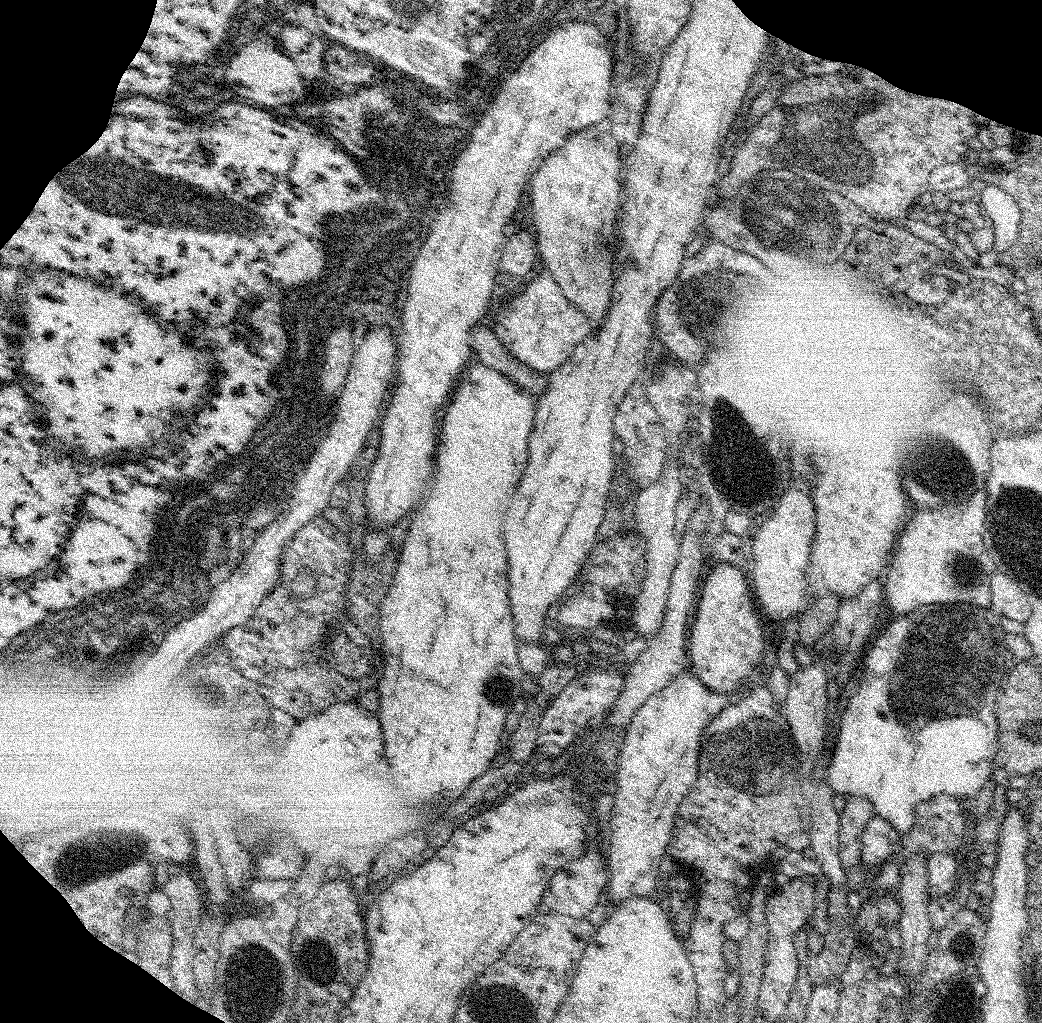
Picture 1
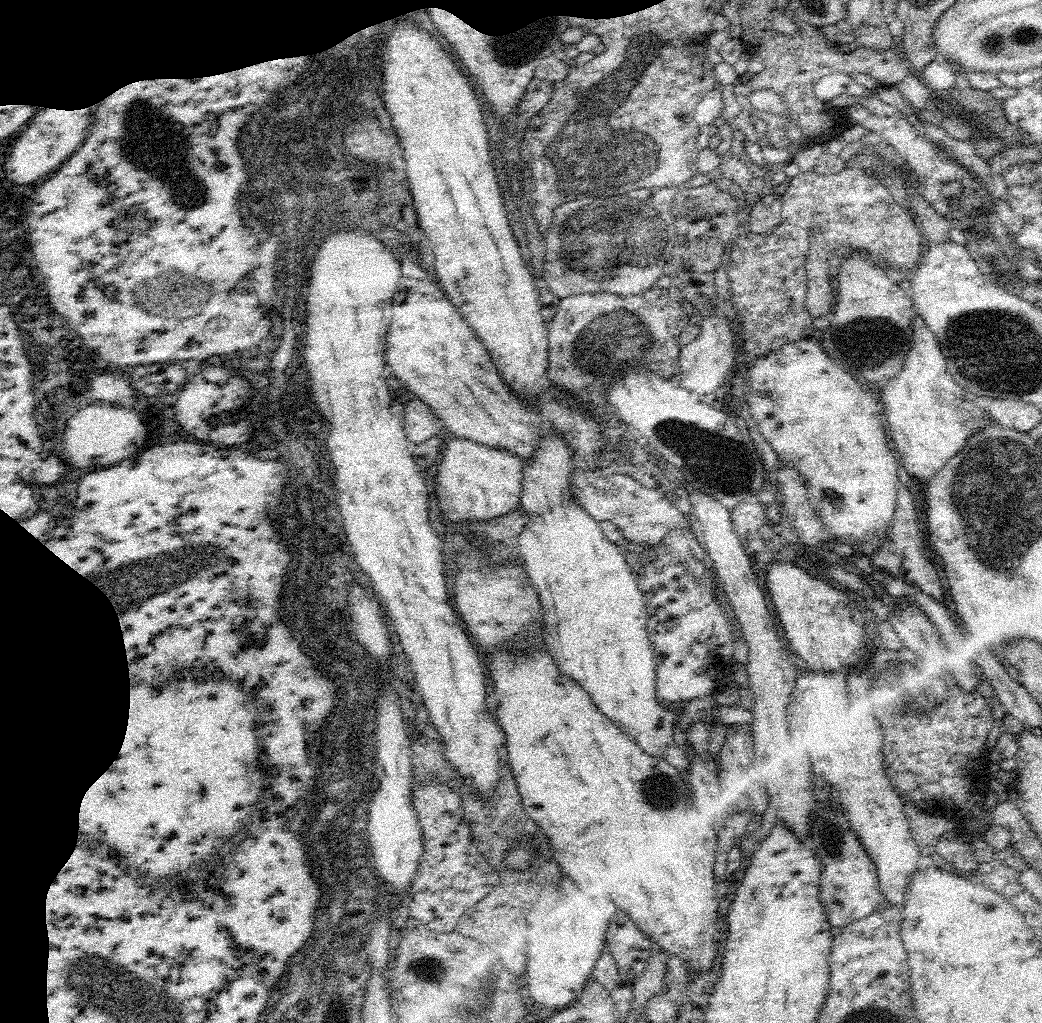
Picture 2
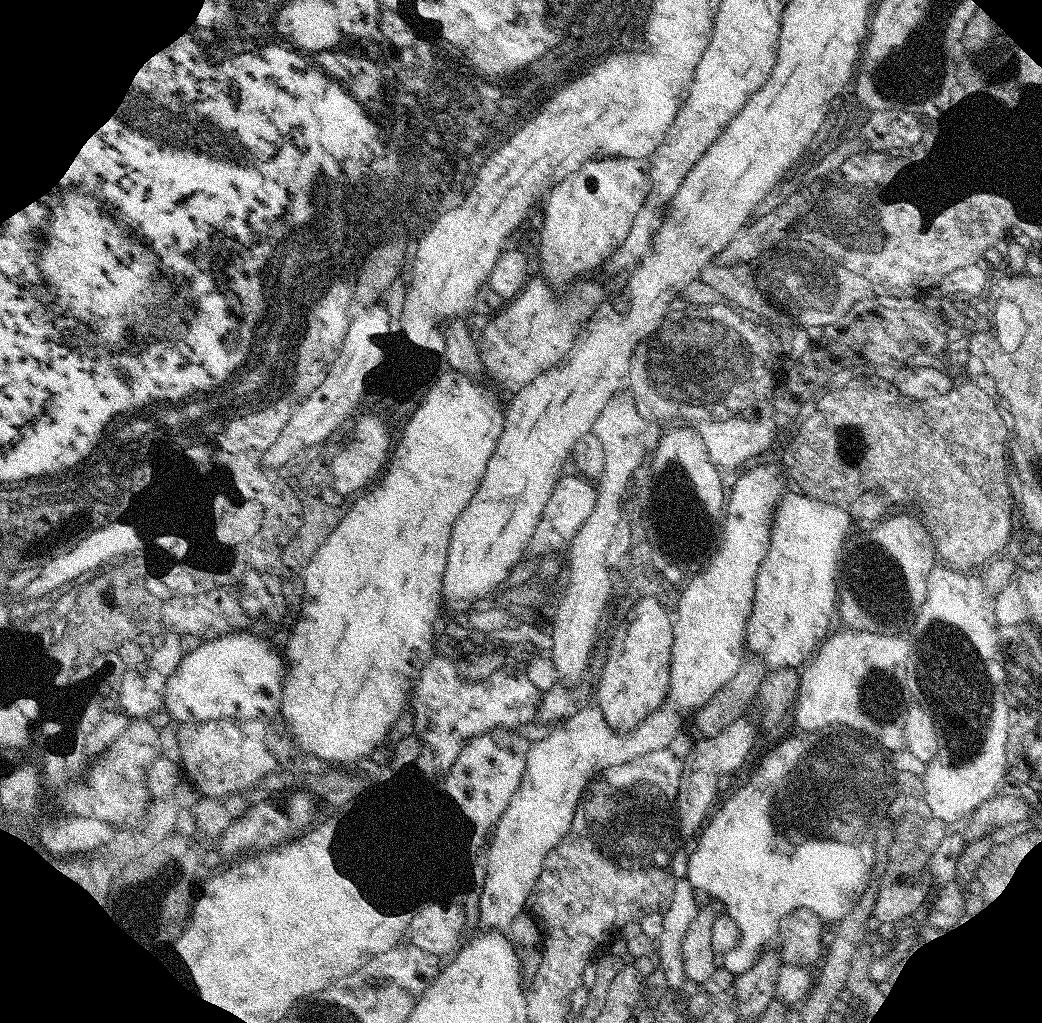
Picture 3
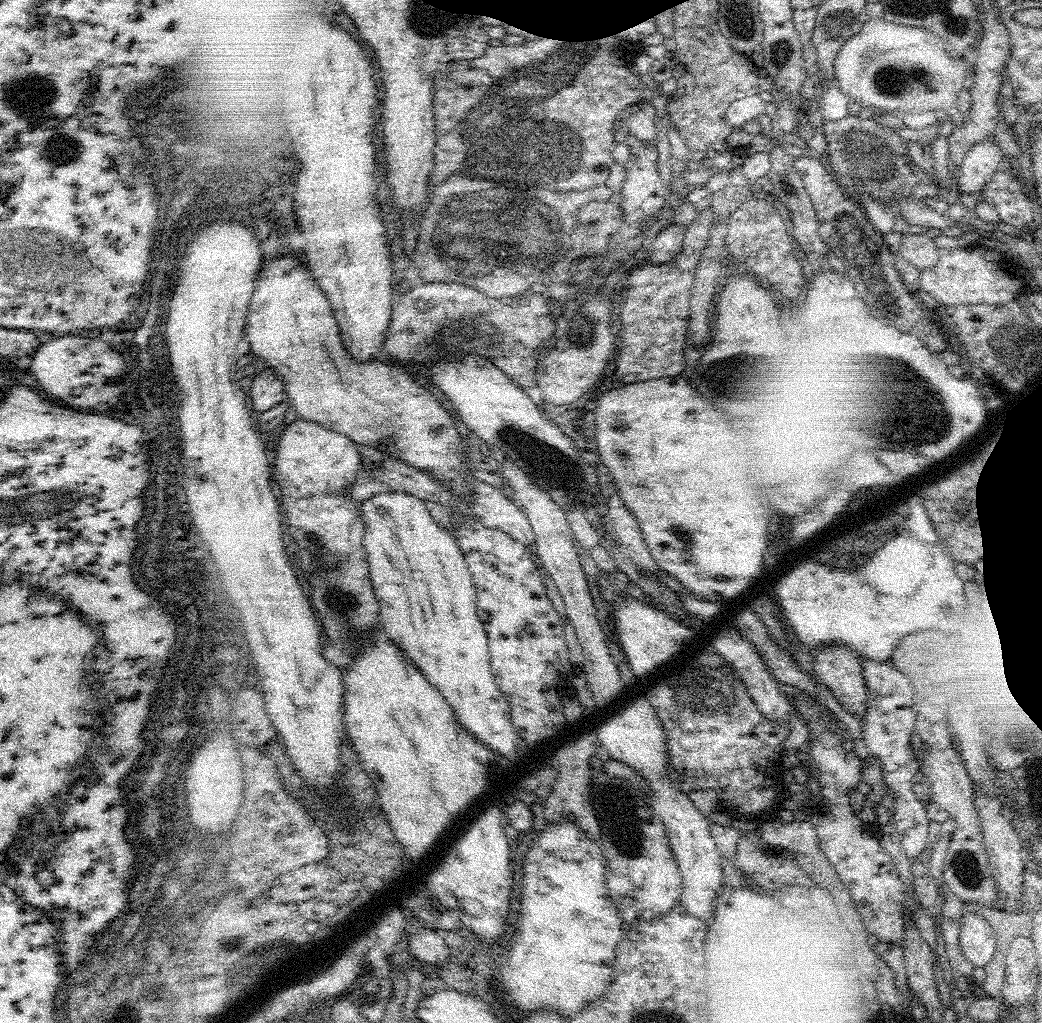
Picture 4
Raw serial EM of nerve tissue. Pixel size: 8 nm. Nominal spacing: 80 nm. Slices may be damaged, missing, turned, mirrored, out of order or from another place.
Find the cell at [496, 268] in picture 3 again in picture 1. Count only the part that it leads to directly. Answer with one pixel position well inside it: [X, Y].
[519, 259]

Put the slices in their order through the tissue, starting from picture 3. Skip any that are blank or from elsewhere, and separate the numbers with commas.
3, 1, 2, 4

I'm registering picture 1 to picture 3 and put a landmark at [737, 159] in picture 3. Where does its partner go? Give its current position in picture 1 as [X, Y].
[691, 105]

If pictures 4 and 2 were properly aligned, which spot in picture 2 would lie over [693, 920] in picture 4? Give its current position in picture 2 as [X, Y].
[891, 912]

